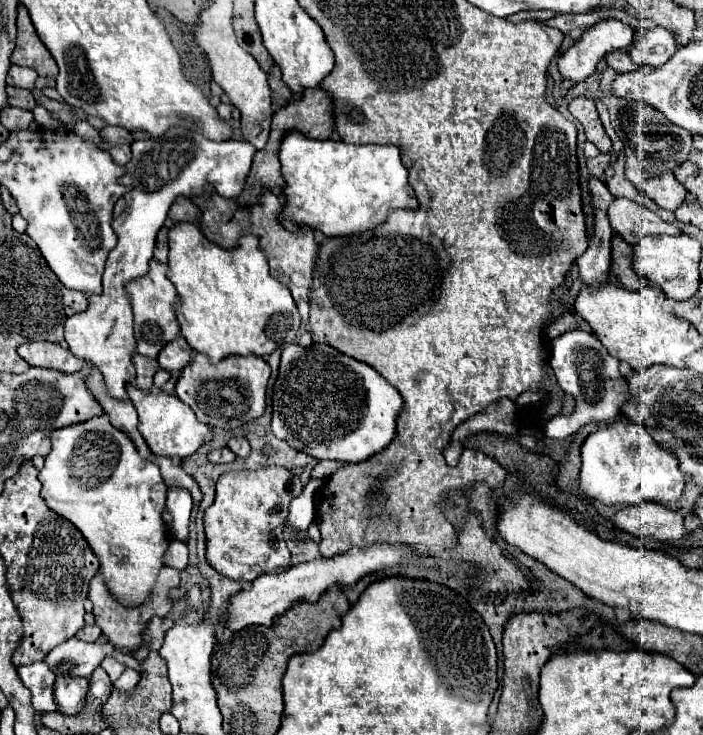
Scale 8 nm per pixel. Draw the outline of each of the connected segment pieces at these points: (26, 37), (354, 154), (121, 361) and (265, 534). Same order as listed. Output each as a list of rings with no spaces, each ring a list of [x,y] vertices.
[[[18,4],[18,40],[16,48],[12,52],[12,64],[16,66],[28,66],[38,72],[42,78],[56,78],[58,76],[58,66],[48,48],[42,44],[38,38],[32,20],[28,16],[28,10]]]
[[[298,132],[284,136],[280,148],[282,174],[286,180],[286,206],[284,214],[298,224],[312,230],[320,230],[326,236],[356,236],[358,232],[368,232],[378,224],[386,222],[392,210],[418,210],[418,198],[408,182],[408,172],[400,160],[400,152],[394,144],[346,144],[342,140],[312,140]]]
[[[174,126],[170,128],[164,138],[148,138],[148,140],[136,140],[132,142],[132,160],[124,166],[126,172],[122,174],[122,178],[118,180],[120,184],[124,184],[128,188],[124,200],[126,200],[126,208],[124,212],[112,222],[112,228],[118,236],[118,244],[114,250],[110,250],[108,260],[106,260],[106,270],[102,276],[102,294],[92,294],[90,296],[90,306],[84,312],[78,312],[74,316],[70,316],[66,320],[66,342],[68,348],[84,358],[90,360],[102,374],[106,380],[106,386],[110,390],[112,396],[116,398],[128,398],[126,394],[126,384],[134,382],[136,378],[136,370],[132,364],[132,354],[136,350],[136,340],[134,340],[134,330],[132,330],[132,308],[130,308],[130,300],[128,294],[124,290],[126,280],[134,280],[138,276],[144,276],[148,272],[148,264],[152,260],[152,250],[154,250],[154,242],[156,242],[156,234],[158,230],[164,226],[166,218],[168,218],[168,210],[174,204],[174,200],[178,196],[186,196],[186,198],[194,198],[194,196],[204,196],[210,194],[210,190],[218,192],[222,198],[238,198],[244,192],[244,184],[246,184],[246,176],[250,172],[252,166],[252,156],[254,156],[256,148],[246,142],[246,140],[226,140],[226,142],[212,142],[206,136],[202,136],[200,132],[192,130],[192,128],[184,128],[184,126]]]
[[[282,466],[222,474],[216,484],[216,500],[204,512],[208,540],[206,558],[210,566],[228,578],[244,582],[250,582],[264,572],[286,568],[290,564],[290,552],[282,538],[282,528],[288,506],[300,492],[302,480]]]

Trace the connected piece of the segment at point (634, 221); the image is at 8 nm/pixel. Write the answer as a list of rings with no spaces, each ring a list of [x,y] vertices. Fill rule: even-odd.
[[[614,198],[608,208],[608,220],[612,230],[616,230],[628,244],[638,244],[642,236],[652,234],[678,234],[680,230],[662,220],[656,212],[628,200],[628,198]]]

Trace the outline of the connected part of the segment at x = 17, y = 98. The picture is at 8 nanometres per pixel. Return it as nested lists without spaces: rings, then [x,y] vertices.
[[[8,86],[6,92],[8,92],[8,104],[10,104],[10,106],[26,108],[26,110],[34,110],[34,108],[36,108],[36,100],[34,100],[34,96],[32,96],[28,90]]]

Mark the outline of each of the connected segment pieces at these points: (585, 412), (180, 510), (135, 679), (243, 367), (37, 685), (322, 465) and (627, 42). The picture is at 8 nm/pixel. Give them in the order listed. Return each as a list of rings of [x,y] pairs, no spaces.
[[[572,330],[554,338],[550,366],[556,374],[560,388],[572,394],[576,410],[570,416],[554,416],[552,420],[548,420],[544,428],[544,434],[548,438],[564,440],[588,422],[614,422],[622,414],[622,406],[626,404],[626,400],[630,400],[626,378],[620,374],[620,362],[608,354],[608,350],[594,334]]]
[[[180,488],[168,490],[166,508],[172,514],[170,524],[170,536],[180,542],[188,542],[188,522],[190,522],[190,510],[192,510],[192,498],[190,492]]]
[[[126,668],[122,672],[122,676],[118,680],[114,680],[112,686],[116,690],[122,690],[122,692],[132,692],[138,686],[138,682],[140,682],[140,674],[134,668]]]
[[[196,352],[192,362],[182,370],[178,378],[176,396],[194,410],[200,422],[224,430],[236,430],[264,414],[268,378],[270,366],[258,356],[230,356],[218,364],[210,364],[208,356]]]
[[[34,662],[30,666],[20,666],[18,676],[24,682],[24,686],[32,692],[32,706],[38,712],[54,712],[56,702],[52,696],[54,686],[54,672],[46,668],[46,662]]]
[[[320,460],[314,468],[312,468],[312,474],[310,474],[310,478],[328,478],[334,470],[338,470],[342,464],[340,462],[336,462],[336,460]]]
[[[604,20],[588,28],[582,38],[566,50],[560,60],[558,68],[562,78],[570,78],[574,82],[582,82],[588,78],[596,64],[612,50],[628,48],[634,42],[634,28],[630,24],[624,24],[620,20]]]

